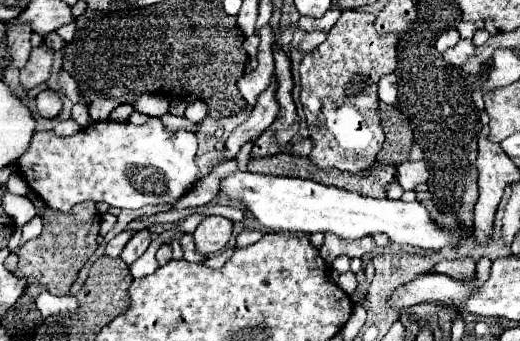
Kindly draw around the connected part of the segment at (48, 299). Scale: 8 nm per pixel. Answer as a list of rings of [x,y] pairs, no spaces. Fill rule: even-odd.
[[[41,288],[41,292],[35,296],[35,304],[43,318],[51,314],[71,314],[77,310],[75,298],[55,298],[47,288]]]

